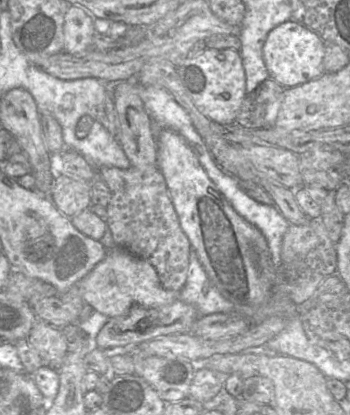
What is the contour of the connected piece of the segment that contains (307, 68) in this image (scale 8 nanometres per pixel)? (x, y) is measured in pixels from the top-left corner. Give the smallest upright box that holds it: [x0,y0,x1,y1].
[263,20,325,88]

